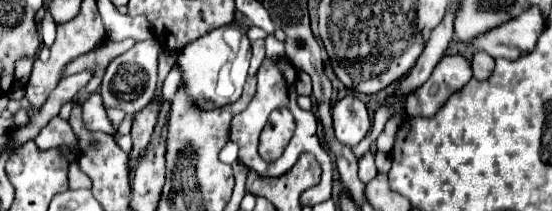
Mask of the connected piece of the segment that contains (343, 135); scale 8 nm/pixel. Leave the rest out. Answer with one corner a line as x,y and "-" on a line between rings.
347,95
337,103
333,103
331,113
333,113
335,137
339,143
347,147
355,147
371,127
365,103
353,95

